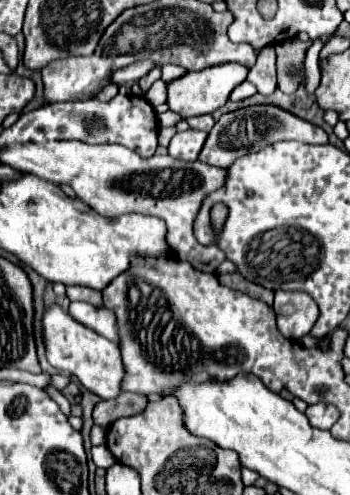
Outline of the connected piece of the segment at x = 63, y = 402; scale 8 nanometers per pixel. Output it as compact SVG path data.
M46 387L44 391L46 391L46 393L60 405L60 409L62 409L66 415L70 415L70 403L68 403L68 399L66 399L58 389L54 389L54 387Z

